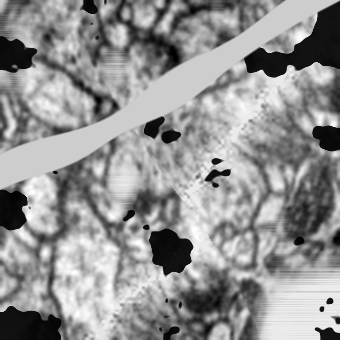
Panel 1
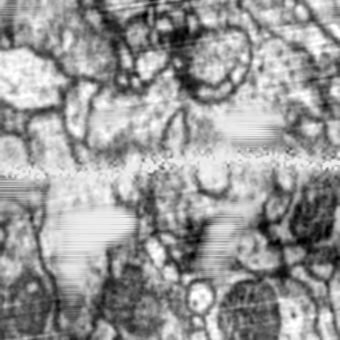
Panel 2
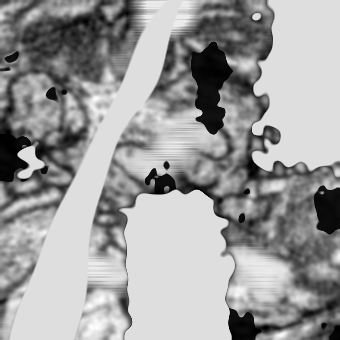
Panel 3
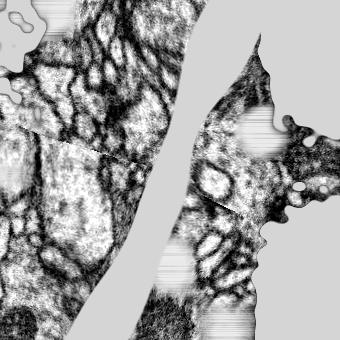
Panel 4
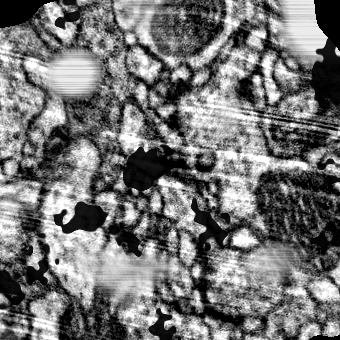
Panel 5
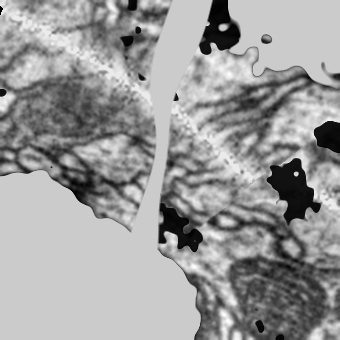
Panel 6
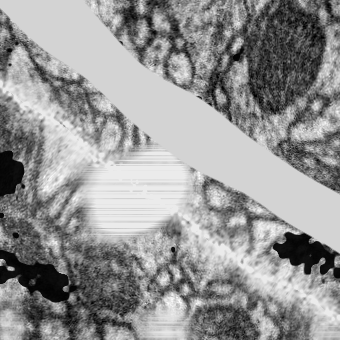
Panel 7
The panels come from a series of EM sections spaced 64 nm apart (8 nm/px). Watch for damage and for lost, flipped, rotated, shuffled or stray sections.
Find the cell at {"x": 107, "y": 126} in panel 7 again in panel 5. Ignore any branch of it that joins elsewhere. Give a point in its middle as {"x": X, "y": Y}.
{"x": 132, "y": 216}

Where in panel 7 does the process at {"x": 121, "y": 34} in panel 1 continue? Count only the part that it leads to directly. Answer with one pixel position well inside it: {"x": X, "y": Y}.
{"x": 181, "y": 71}

